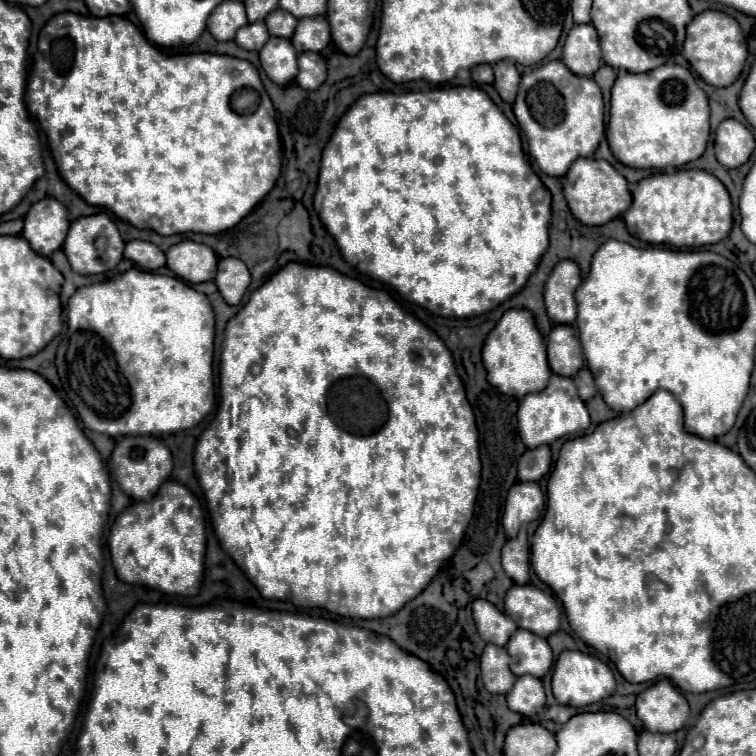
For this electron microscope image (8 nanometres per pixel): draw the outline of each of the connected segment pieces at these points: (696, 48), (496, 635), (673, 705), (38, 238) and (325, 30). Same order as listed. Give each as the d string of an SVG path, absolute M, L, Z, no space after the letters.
M706 10L706 12L694 16L694 20L688 24L682 56L690 62L694 72L706 84L724 88L724 86L730 86L740 76L746 56L748 56L748 50L744 44L742 30L732 16L728 16L720 10Z
M474 600L472 612L474 612L474 622L476 622L476 628L482 636L482 640L486 640L490 644L506 646L510 636L518 630L514 620L508 618L506 614L502 614L488 600Z
M658 680L636 696L636 716L648 732L672 734L686 724L690 708L670 680Z
M44 198L32 204L32 208L28 210L22 236L30 242L36 254L50 256L52 252L62 248L68 224L70 220L66 208L54 198Z
M324 16L298 20L296 34L292 36L292 46L296 52L322 52L330 42L330 28Z

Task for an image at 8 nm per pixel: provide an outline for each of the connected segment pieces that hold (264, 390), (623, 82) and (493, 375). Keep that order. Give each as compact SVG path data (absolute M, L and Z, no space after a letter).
M290 262L282 270L272 274L268 280L250 294L248 302L244 308L226 324L224 332L224 342L222 342L222 362L220 362L220 406L216 412L215 419L206 429L206 432L200 436L194 452L194 464L196 464L196 474L200 480L200 486L206 494L206 504L210 512L210 520L214 530L218 530L218 540L226 554L240 566L240 570L250 578L250 582L260 590L260 594L268 600L290 600L296 606L306 606L306 608L326 608L328 612L336 612L342 616L352 616L352 618L386 618L396 614L408 600L416 598L428 582L436 576L436 572L452 558L454 550L462 542L462 536L474 516L474 502L476 502L476 492L480 486L480 450L478 450L478 430L474 422L474 412L472 406L466 398L464 384L460 376L456 374L454 360L450 350L444 346L444 342L426 328L418 318L406 314L384 290L374 290L364 286L360 280L348 278L340 274L338 270L324 268L324 266L308 266L308 264L296 264Z
M664 64L644 74L620 72L612 86L606 138L616 160L630 168L662 170L698 160L710 138L708 98L690 70L678 64Z
M520 308L508 310L496 328L488 334L482 348L482 360L488 370L488 382L512 398L524 398L526 394L542 392L548 386L548 378L552 374L546 360L546 344L536 330L534 316L532 312Z

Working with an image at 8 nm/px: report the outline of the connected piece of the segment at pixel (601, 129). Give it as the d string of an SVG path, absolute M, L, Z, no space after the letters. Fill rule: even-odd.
M560 60L540 64L530 74L522 76L520 92L514 102L514 114L520 130L528 138L530 156L538 162L540 170L548 176L564 176L576 158L592 156L598 144L605 138L604 100L598 84L592 78L582 78L572 74ZM562 106L564 106L564 120L556 126L540 124L530 112L530 108L534 112L550 110L556 118Z

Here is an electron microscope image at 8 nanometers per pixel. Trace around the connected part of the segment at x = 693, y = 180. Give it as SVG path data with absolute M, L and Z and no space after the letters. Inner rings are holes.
M677 169L658 172L638 182L634 202L624 212L632 236L648 244L674 248L700 248L724 240L732 230L732 200L724 184L706 170Z

